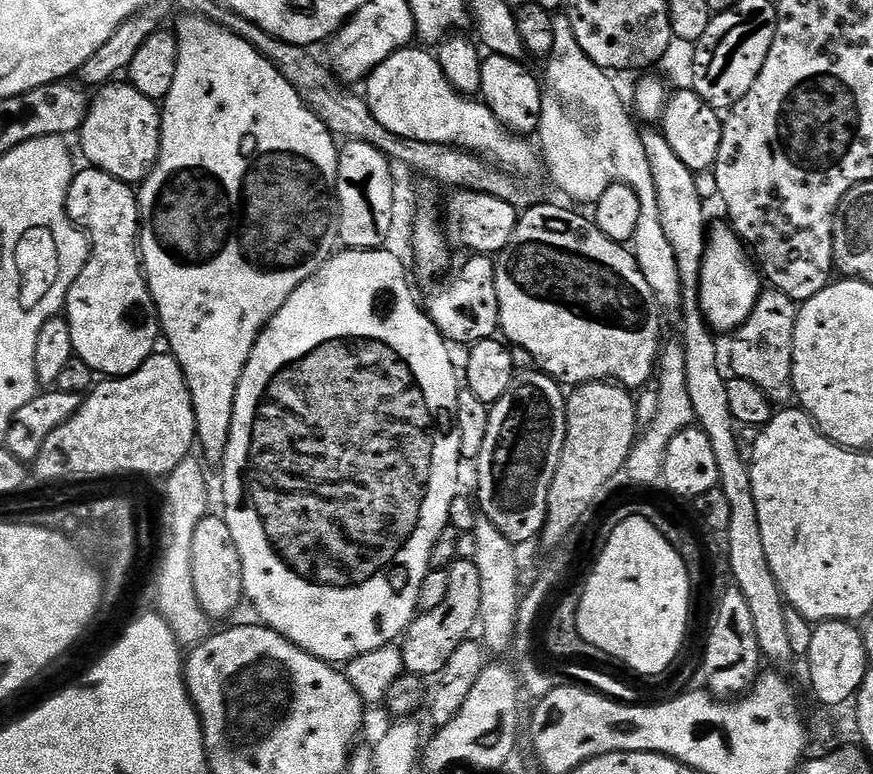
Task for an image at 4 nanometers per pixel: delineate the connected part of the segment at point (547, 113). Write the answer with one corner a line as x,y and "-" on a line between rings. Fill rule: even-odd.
553,15
552,24
553,49
544,64
542,84
546,91
538,129
538,151
543,167
552,175
557,190
580,204
595,205
602,194
615,184
625,184
634,190
640,203
640,217
630,241
630,251
650,286
655,303
661,309
679,309
682,299
680,275
674,250
670,250
670,242
666,242
666,234
662,230
662,218
658,218
654,174
650,174
650,162
642,147
641,131
632,122
633,113
626,107
625,97
623,100
616,93
612,85
613,77
586,58
574,38
574,30
570,30
567,15
-
576,116
581,116
581,120
576,120

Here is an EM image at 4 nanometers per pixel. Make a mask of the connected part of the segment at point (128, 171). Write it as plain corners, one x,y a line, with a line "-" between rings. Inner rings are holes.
113,82
103,85
91,97
88,113
84,115
78,133
80,148
89,165
108,172
114,178
136,186
152,171
160,156
160,113
157,101
146,98
146,94
138,94
138,90
127,82

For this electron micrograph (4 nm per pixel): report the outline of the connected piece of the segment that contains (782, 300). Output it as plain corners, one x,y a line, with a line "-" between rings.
775,290
761,291
753,312
731,337
733,339
731,375
753,383
776,406
787,405
794,396
792,355
797,311
797,301
791,300
786,294

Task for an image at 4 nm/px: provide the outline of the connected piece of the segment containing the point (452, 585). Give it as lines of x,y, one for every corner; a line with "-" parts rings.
460,558
447,569
448,585
446,596
438,606
429,612
420,612
408,625
408,631
402,637
399,645
404,659
404,667
413,676
430,678
454,654
458,645
469,639
468,631
477,627
480,614
480,599
482,598
481,578
478,566
470,558

